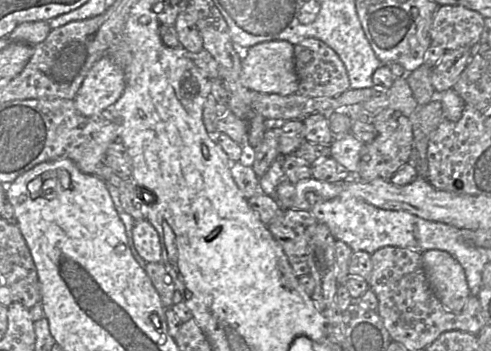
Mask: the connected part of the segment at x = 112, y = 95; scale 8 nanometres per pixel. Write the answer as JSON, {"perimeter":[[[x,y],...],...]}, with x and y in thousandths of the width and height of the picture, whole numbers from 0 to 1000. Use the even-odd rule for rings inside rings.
{"perimeter":[[[214,154],[171,222],[151,279],[153,305],[171,330],[200,328],[242,285],[255,245],[251,199]]]}

